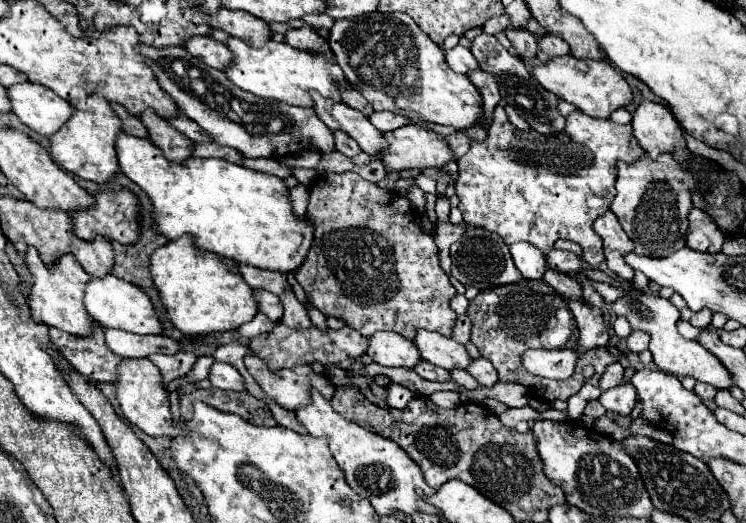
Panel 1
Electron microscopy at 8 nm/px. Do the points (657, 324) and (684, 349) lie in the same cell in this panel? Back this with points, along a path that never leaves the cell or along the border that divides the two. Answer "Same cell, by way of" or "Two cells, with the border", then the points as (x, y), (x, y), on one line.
Same cell, by way of (669, 343)

